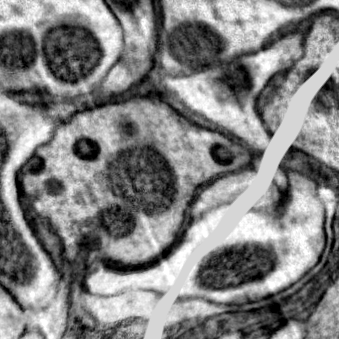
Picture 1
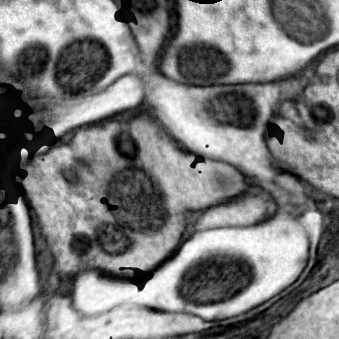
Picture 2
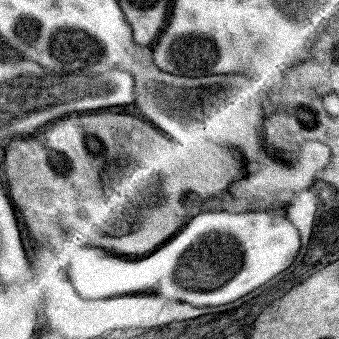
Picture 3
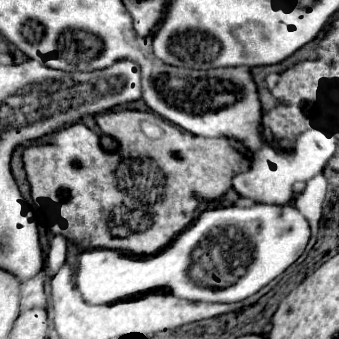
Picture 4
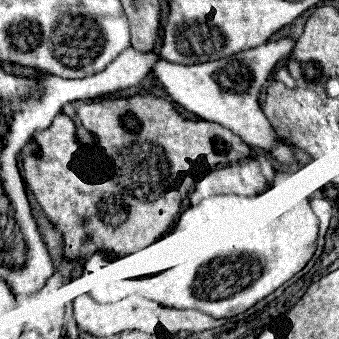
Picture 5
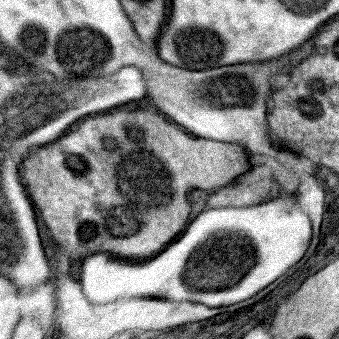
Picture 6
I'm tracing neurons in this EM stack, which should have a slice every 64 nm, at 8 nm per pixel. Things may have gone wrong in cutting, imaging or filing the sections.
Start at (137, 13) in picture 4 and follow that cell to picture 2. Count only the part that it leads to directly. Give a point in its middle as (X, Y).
(147, 9)

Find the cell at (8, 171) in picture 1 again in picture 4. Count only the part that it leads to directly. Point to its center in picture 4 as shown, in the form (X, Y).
(12, 104)

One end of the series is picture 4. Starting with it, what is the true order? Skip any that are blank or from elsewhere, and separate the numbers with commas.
4, 3, 6, 2, 5, 1

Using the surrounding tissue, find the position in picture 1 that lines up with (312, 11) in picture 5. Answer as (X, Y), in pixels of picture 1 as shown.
(315, 20)

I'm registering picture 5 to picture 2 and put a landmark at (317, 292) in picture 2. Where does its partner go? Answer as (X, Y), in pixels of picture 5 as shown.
(326, 275)

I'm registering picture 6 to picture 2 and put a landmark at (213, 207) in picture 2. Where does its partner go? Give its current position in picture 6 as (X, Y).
(220, 187)

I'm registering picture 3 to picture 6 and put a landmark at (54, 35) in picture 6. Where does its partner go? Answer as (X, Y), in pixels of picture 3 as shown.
(48, 32)

